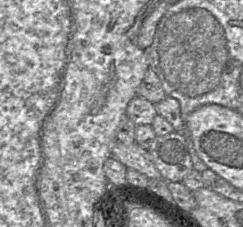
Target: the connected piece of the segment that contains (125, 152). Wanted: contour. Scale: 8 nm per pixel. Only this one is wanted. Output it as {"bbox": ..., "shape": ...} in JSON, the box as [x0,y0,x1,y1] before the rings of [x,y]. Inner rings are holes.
{"bbox":[110,142,161,179],"shape":[[[115,142],[110,157],[114,157],[127,169],[133,169],[145,175],[148,179],[161,178],[149,152],[137,144],[124,145]]]}

